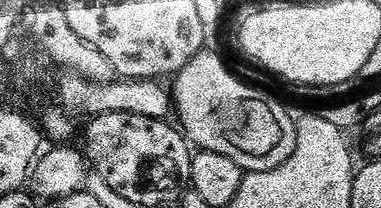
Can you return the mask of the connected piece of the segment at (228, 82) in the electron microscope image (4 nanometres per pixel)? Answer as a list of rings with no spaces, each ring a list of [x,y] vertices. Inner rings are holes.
[[[215,51],[198,53],[180,73],[173,78],[173,109],[178,115],[178,124],[192,146],[198,147],[202,152],[215,152],[217,155],[227,156],[233,163],[249,173],[273,171],[293,155],[297,143],[295,130],[296,118],[287,114],[287,109],[275,97],[238,81],[227,70],[227,65],[215,54]]]

